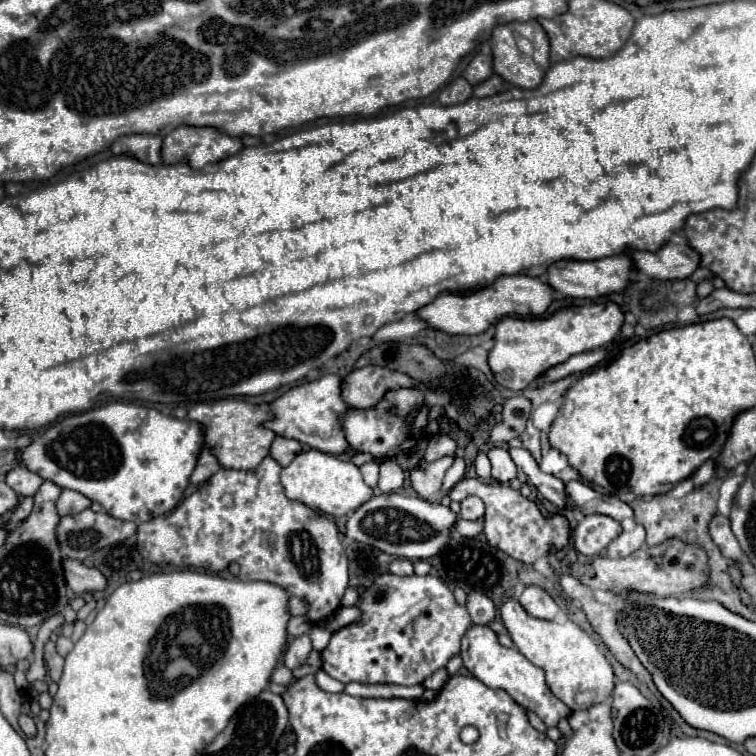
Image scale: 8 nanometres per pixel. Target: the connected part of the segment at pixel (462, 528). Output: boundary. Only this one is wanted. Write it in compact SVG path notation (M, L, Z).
M482 518L477 521L458 519L454 524L454 532L462 534L462 536L466 536L466 538L474 538L480 530L482 530Z

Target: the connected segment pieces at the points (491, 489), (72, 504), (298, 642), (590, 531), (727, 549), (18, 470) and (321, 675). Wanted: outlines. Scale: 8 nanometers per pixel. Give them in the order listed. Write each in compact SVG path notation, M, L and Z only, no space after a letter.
M462 478L448 494L452 500L464 500L468 496L478 496L486 504L486 520L484 520L484 536L486 542L518 562L534 564L538 558L554 554L568 546L570 540L570 524L562 514L544 516L536 502L524 498L518 490L512 490L508 484L486 484L482 480Z
M64 488L58 502L56 502L56 510L58 510L58 516L66 516L66 514L78 514L82 510L90 508L90 500L86 496L82 496L80 492L76 490L68 490Z
M302 634L302 636L296 636L288 648L286 648L286 654L284 654L284 664L292 670L296 666L300 666L308 654L312 650L312 644L310 644L310 636L308 634Z
M584 516L584 520L572 532L574 548L584 556L594 556L604 550L620 532L620 522L610 516Z
M714 514L714 520L710 520L710 536L714 544L722 550L722 554L730 560L740 560L744 556L736 536L730 530L730 520L722 514Z
M16 466L6 474L6 484L18 492L18 496L34 496L42 484L42 478L24 466Z
M318 670L318 672L316 672L316 684L318 684L324 692L342 692L342 690L344 690L344 684L338 682L338 680L334 680L334 678L330 678L324 670Z

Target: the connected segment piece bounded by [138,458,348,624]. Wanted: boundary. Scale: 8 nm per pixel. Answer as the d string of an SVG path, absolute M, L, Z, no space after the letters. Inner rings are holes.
M266 458L254 470L218 470L210 482L200 484L202 488L180 500L178 508L138 526L140 554L156 564L190 566L206 572L222 572L230 562L236 562L240 566L240 580L266 580L286 588L286 592L308 604L306 618L310 624L324 624L336 614L342 594L348 588L346 552L338 540L338 528L330 518L316 514L306 504L290 500L284 494L278 478L280 470L272 458Z

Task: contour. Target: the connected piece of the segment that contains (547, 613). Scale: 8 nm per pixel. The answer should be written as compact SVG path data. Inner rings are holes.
M526 586L524 592L520 594L518 602L522 604L522 608L534 616L534 618L542 618L542 620L554 620L558 614L558 606L556 602L548 596L546 590L538 588L538 586Z

